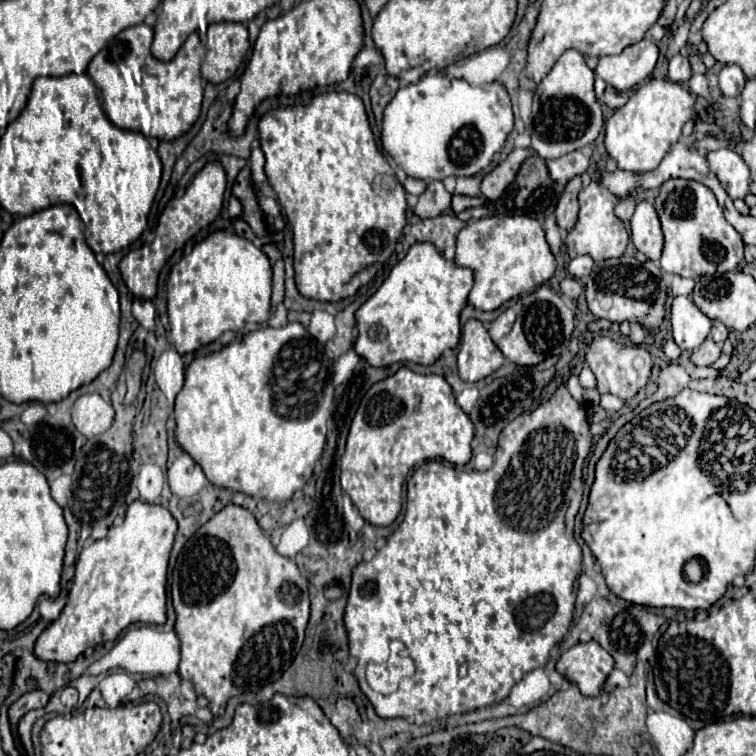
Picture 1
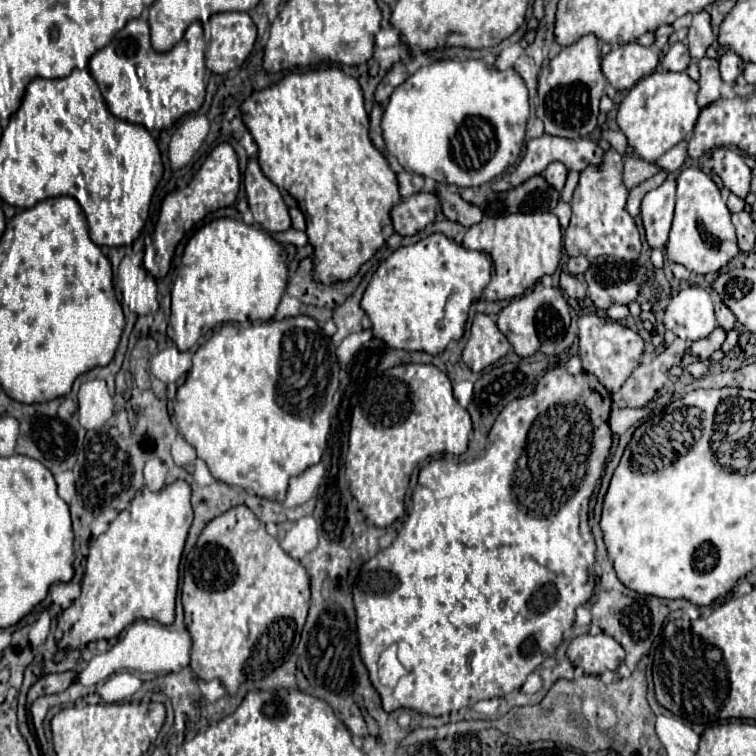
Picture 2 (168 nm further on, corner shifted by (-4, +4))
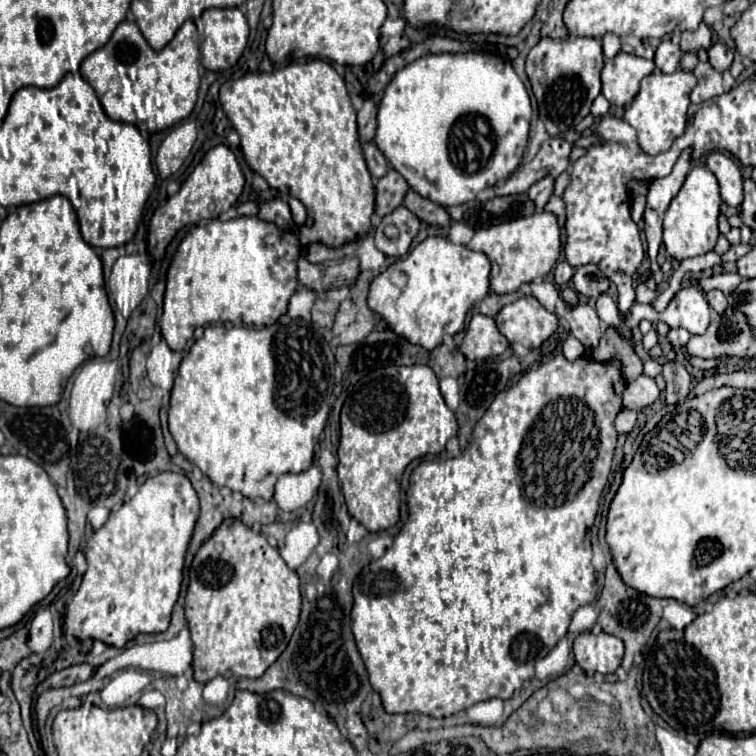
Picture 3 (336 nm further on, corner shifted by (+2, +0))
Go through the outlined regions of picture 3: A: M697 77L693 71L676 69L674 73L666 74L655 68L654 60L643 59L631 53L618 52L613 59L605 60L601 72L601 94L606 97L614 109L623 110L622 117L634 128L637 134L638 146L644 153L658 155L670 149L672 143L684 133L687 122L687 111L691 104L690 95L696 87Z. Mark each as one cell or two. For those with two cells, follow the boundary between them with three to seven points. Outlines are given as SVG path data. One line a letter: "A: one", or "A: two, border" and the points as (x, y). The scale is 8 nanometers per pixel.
A: two, border (655, 70), (650, 72), (640, 82), (634, 98), (629, 105), (622, 109)

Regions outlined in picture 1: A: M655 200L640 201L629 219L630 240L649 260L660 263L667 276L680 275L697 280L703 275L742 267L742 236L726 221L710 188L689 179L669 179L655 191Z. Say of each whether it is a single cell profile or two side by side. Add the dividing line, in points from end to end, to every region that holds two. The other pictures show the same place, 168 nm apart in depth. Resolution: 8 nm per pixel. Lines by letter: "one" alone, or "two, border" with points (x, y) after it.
A: two, border (654, 202), (653, 205), (660, 221), (663, 235), (660, 262)

